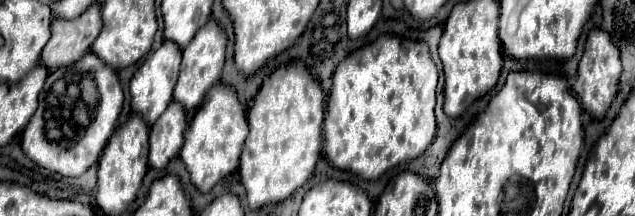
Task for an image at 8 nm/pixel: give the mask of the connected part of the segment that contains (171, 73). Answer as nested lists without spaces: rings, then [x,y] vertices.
[[[165,40],[159,50],[155,50],[153,54],[147,56],[147,60],[139,66],[139,70],[131,78],[131,108],[133,108],[135,114],[143,116],[143,120],[149,126],[153,126],[157,122],[161,112],[165,112],[165,108],[173,100],[173,88],[175,88],[175,82],[177,82],[179,64],[181,64],[179,46]]]

